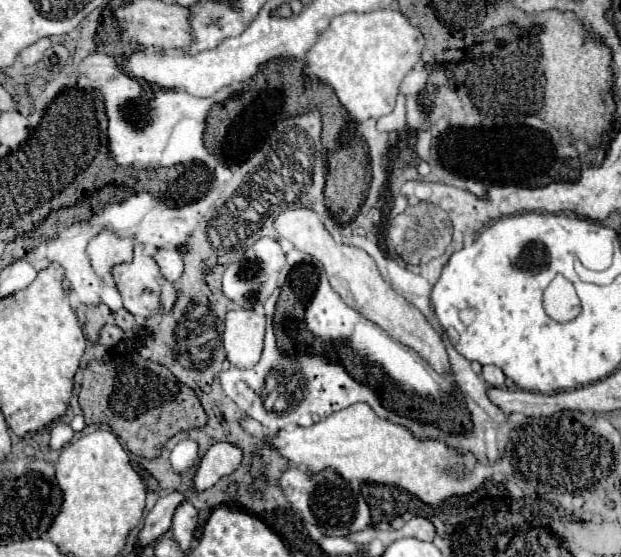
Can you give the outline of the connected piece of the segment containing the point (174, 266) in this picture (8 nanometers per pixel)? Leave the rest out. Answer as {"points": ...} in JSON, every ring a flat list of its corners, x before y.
{"points":[[161,249,161,251,153,253,153,261,159,265,163,277,167,277,169,281,177,281,183,273,183,259,181,259,179,251]]}

